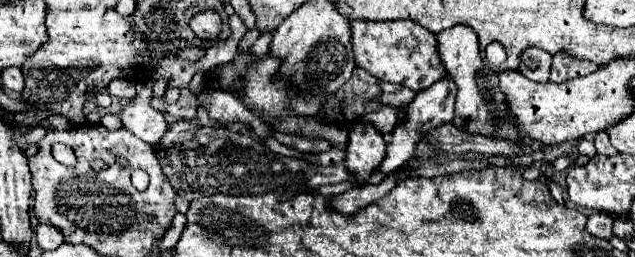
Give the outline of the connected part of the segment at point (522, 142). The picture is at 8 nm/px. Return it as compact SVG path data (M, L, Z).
M455 26L445 32L437 34L437 48L441 52L441 60L445 64L447 74L453 78L457 86L457 98L455 98L455 118L453 124L457 128L463 128L467 134L481 134L497 140L509 140L521 148L531 150L543 150L545 146L521 132L515 116L509 112L505 94L499 88L497 72L479 72L485 62L479 58L479 44L477 36L469 26Z

